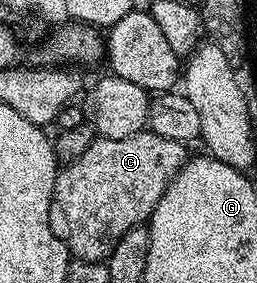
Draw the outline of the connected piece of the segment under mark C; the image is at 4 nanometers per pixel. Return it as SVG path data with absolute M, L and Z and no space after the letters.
M144 131L125 139L99 137L91 142L89 151L81 159L64 164L55 174L54 204L63 212L63 221L67 224L65 240L68 250L76 261L102 261L121 243L121 235L138 225L147 225L153 211L165 195L167 185L176 172L189 160L188 146L182 141L165 139L161 135Z

